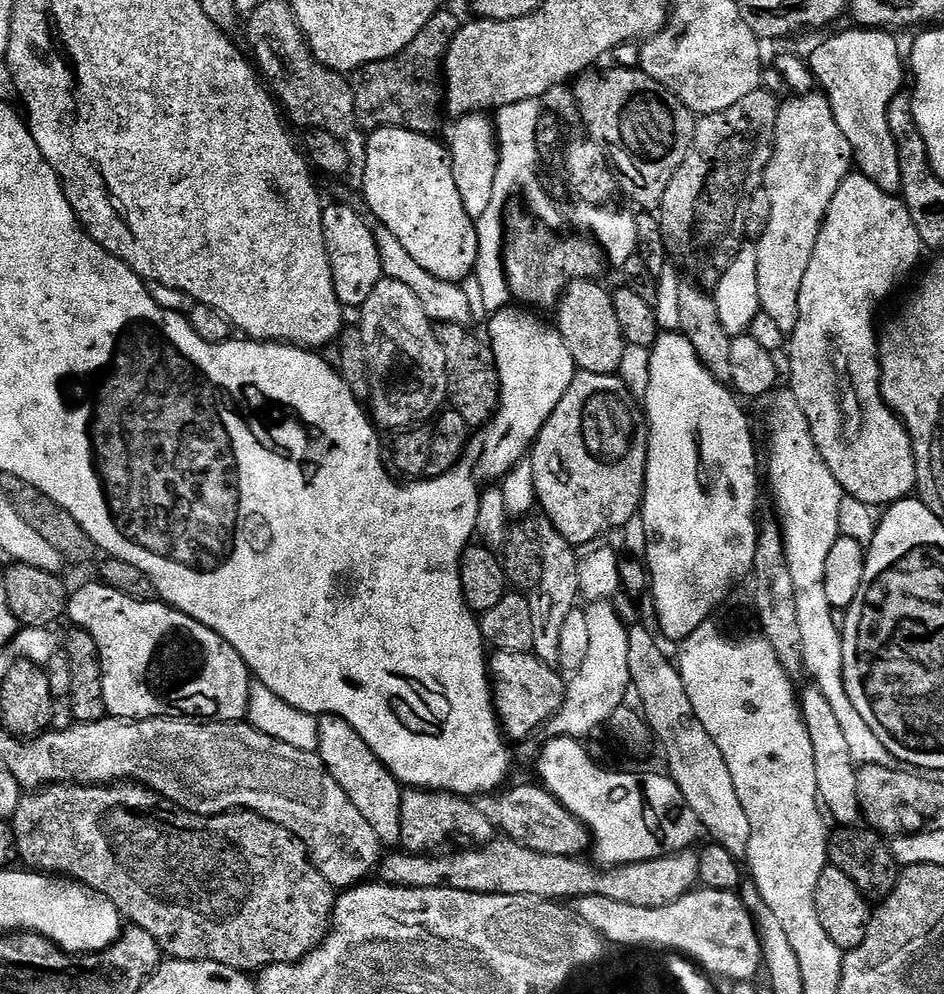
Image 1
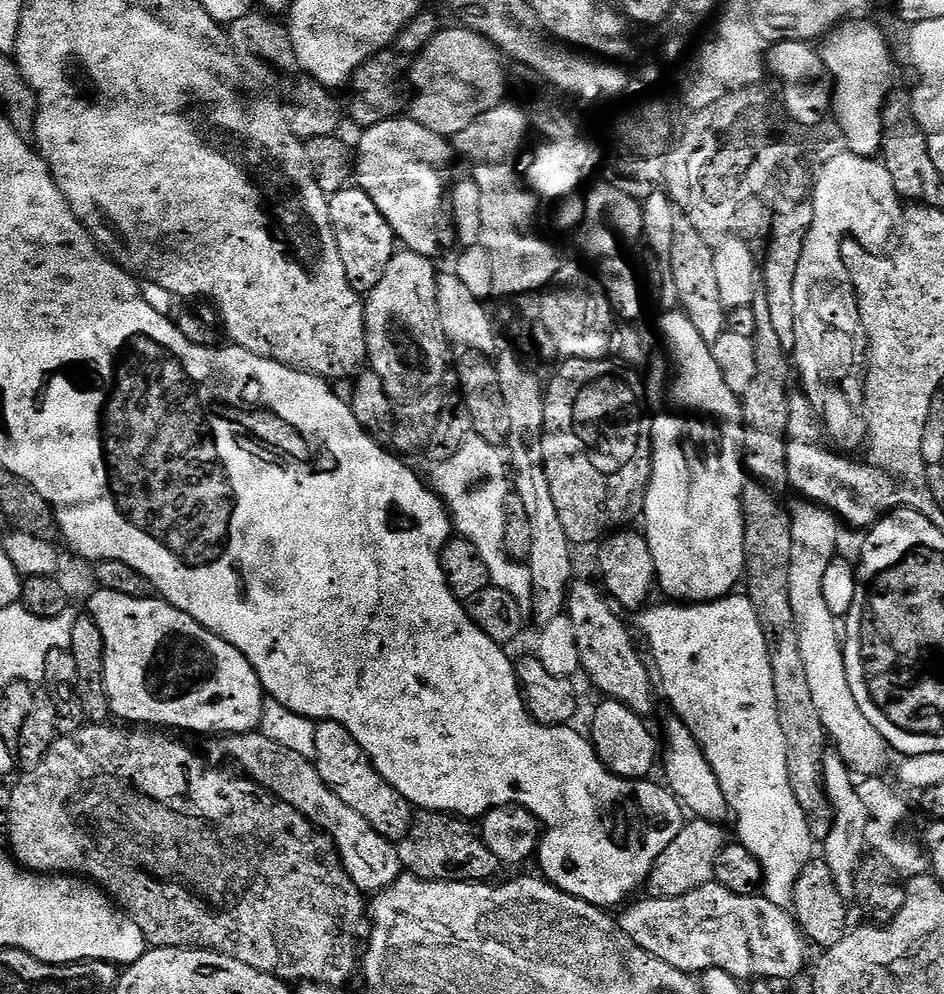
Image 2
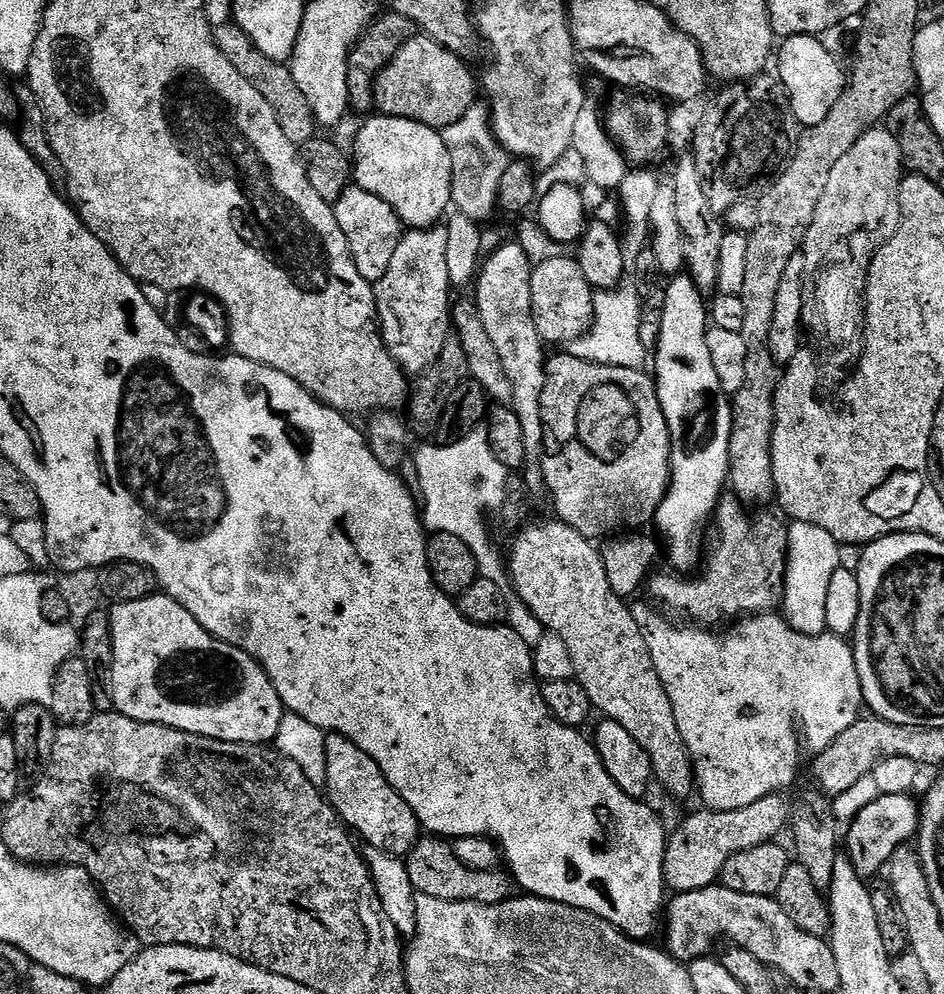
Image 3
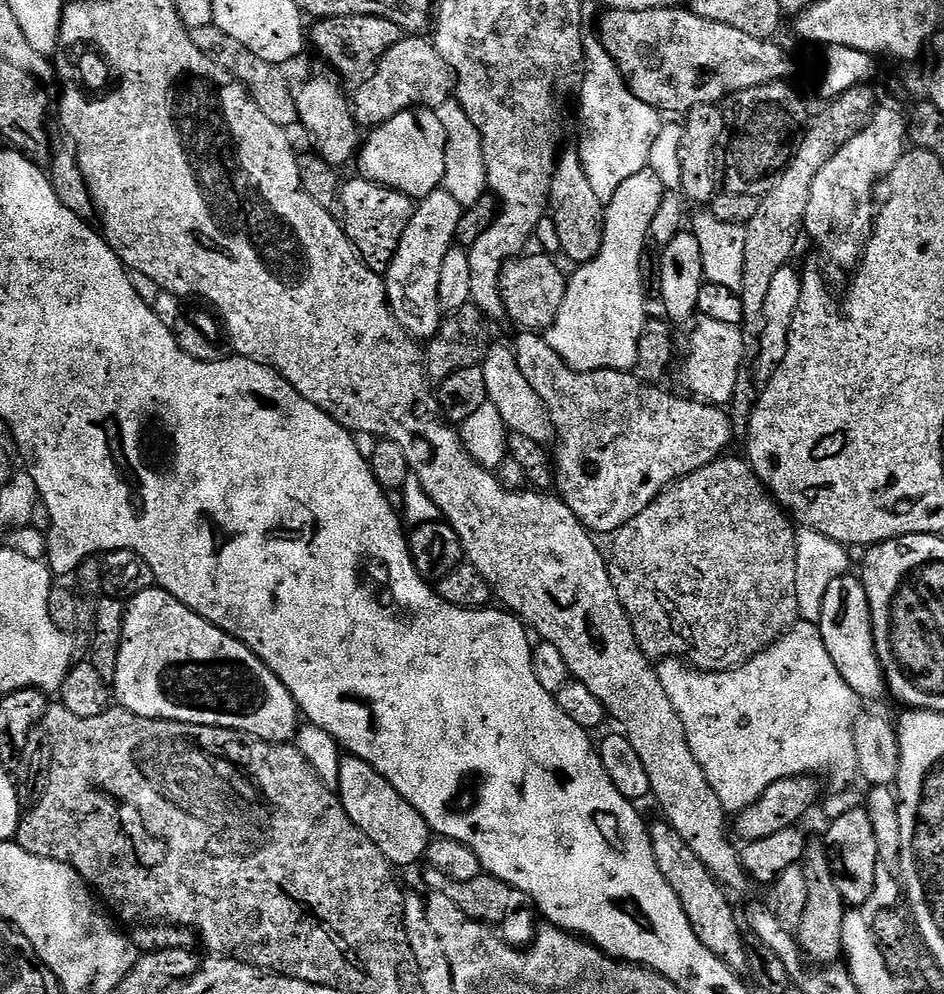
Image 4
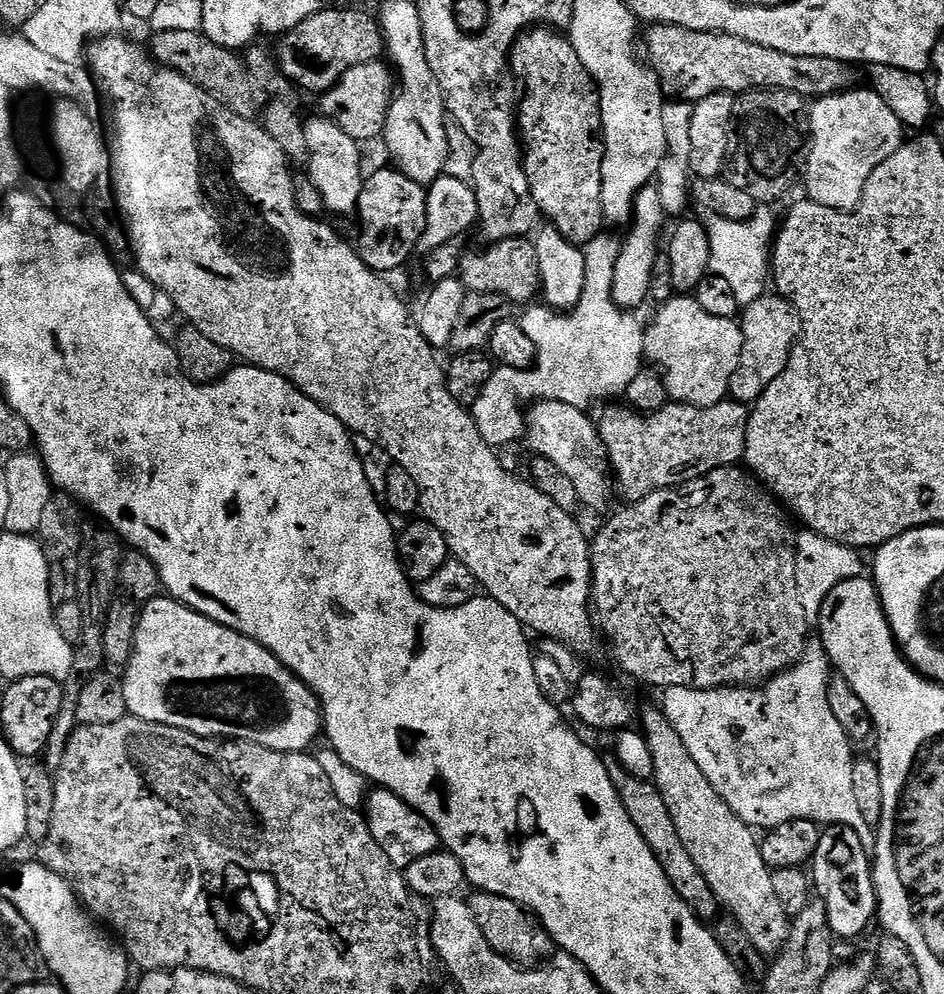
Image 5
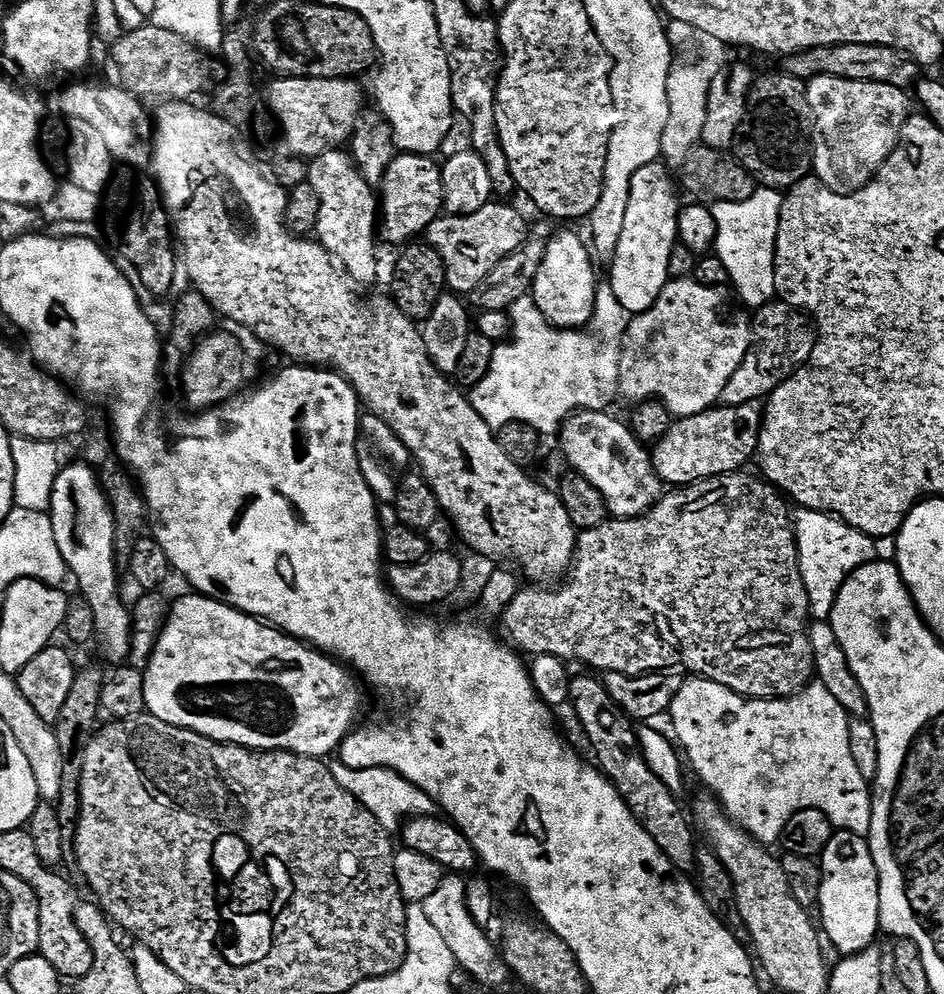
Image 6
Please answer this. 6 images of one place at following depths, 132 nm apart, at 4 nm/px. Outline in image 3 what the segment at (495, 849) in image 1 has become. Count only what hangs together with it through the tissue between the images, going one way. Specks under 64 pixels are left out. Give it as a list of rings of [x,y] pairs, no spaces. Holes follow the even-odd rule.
[[[773,794],[738,810],[699,810],[686,817],[680,829],[673,836],[671,833],[664,845],[665,885],[676,894],[711,888],[719,881],[722,866],[726,866],[726,858],[730,858],[730,854],[750,850],[750,846],[773,843],[779,837],[776,835],[790,824],[790,804],[782,797]]]

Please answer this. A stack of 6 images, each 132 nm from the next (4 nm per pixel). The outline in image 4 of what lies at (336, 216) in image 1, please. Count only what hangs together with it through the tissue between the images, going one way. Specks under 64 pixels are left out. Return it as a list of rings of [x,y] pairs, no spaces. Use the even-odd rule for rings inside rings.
[[[363,178],[355,179],[350,181],[349,184],[347,181],[340,189],[338,204],[341,209],[344,207],[342,227],[345,234],[352,239],[353,246],[355,246],[356,251],[360,253],[360,256],[366,262],[366,266],[370,266],[370,270],[383,274],[387,272],[390,262],[402,242],[402,234],[406,234],[406,226],[412,217],[414,201],[406,194],[402,194],[393,188],[387,188]]]

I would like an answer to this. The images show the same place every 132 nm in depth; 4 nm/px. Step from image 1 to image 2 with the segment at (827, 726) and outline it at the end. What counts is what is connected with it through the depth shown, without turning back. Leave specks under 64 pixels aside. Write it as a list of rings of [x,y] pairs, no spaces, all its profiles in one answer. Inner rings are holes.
[[[835,750],[825,751],[824,754],[824,789],[832,803],[832,829],[822,842],[822,858],[836,875],[836,885],[846,898],[856,895],[856,873],[866,855],[868,814],[859,797],[857,781],[848,764]]]

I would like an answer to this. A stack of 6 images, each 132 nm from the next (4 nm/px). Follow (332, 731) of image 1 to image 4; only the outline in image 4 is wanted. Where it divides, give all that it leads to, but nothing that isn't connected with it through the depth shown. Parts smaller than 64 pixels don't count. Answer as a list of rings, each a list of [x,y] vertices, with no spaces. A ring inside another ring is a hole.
[[[345,755],[340,762],[338,784],[338,795],[350,822],[354,822],[354,826],[358,826],[358,830],[362,830],[362,834],[366,834],[366,838],[386,854],[393,866],[408,868],[427,857],[434,836],[432,829],[422,814],[418,814],[418,810],[414,810],[414,806],[410,806],[410,802],[406,802],[406,798],[402,798],[402,794],[398,794],[398,790],[394,790],[378,770],[374,770],[374,766],[362,762],[362,758],[357,756]]]

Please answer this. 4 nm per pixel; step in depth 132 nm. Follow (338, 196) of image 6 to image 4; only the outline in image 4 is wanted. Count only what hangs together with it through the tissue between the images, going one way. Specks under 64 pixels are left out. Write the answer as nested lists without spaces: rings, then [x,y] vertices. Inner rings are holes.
[[[331,75],[328,76],[316,76],[298,88],[296,92],[296,105],[300,115],[298,124],[301,129],[304,127],[308,131],[313,144],[311,147],[317,156],[333,166],[341,166],[340,164],[346,163],[351,156],[353,159],[357,155],[362,144],[362,136],[359,136],[361,133],[358,131],[356,117],[352,115],[349,97],[347,95],[344,97],[345,89],[341,81]]]

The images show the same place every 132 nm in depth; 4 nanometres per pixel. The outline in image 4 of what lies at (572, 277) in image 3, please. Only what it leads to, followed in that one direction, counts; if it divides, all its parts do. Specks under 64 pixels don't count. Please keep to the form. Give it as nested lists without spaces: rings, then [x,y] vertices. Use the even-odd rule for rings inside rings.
[[[539,254],[540,256],[521,255],[512,260],[502,270],[500,279],[500,289],[502,290],[502,300],[507,317],[517,324],[520,330],[547,330],[549,326],[558,318],[558,310],[562,310],[562,300],[566,298],[569,277],[564,276],[564,272],[555,264],[553,257],[548,254]]]

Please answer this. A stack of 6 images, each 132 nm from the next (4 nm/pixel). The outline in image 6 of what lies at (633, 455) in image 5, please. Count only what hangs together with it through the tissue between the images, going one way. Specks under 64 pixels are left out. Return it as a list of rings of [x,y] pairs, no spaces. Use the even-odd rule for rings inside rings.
[[[759,403],[743,404],[742,406],[713,406],[707,412],[693,416],[679,417],[666,430],[662,439],[656,441],[651,449],[652,465],[655,466],[661,481],[668,486],[697,484],[700,480],[709,480],[715,476],[725,476],[731,472],[739,472],[744,464],[753,463],[760,447],[760,428],[764,424],[764,410]]]

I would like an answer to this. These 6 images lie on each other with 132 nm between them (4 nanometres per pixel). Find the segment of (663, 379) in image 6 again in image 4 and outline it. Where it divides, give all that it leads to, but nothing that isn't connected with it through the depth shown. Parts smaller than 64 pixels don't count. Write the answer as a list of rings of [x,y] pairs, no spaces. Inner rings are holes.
[[[703,318],[697,319],[695,324],[696,329],[688,340],[688,353],[684,356],[684,384],[689,388],[687,391],[706,404],[731,405],[738,378],[742,375],[743,368],[740,367],[744,364],[744,333],[740,328]]]

